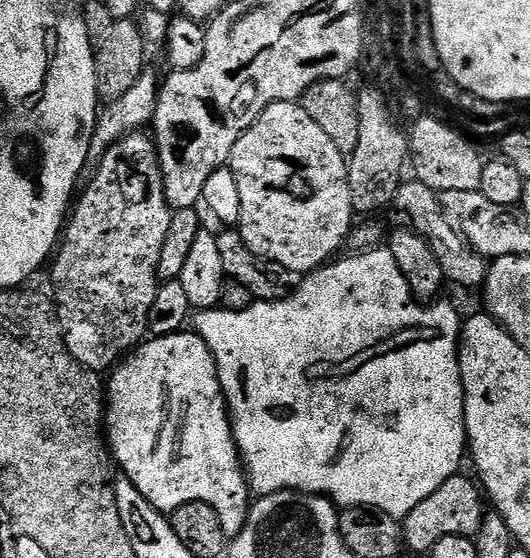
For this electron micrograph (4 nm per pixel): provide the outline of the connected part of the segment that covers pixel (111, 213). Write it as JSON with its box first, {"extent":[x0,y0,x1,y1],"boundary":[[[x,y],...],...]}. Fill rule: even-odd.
{"extent":[49,132,173,372],"boundary":[[[136,132],[117,140],[94,170],[91,183],[82,187],[66,219],[49,271],[55,285],[53,301],[63,324],[63,339],[73,360],[90,370],[104,372],[110,371],[148,337],[149,308],[153,308],[153,296],[157,296],[161,285],[157,264],[173,211],[167,204],[159,153],[155,151],[155,140],[150,133]]]}

